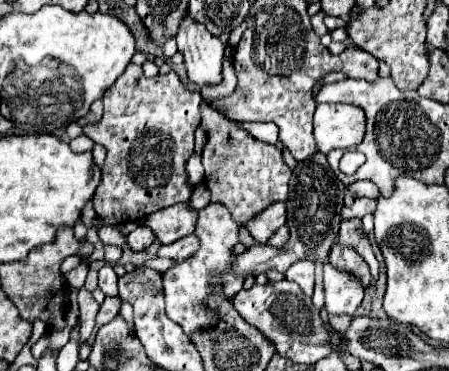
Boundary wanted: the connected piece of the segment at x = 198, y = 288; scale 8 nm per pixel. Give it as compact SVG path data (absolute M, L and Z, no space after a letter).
M208 203L204 209L200 209L198 223L194 235L200 239L200 249L188 257L186 261L178 263L178 267L172 267L164 273L164 295L166 295L166 313L168 317L182 327L182 331L192 337L198 331L206 331L216 327L220 321L220 315L216 309L208 307L208 299L212 295L222 295L226 301L232 301L232 297L242 291L242 283L246 275L238 275L232 269L232 261L236 253L232 251L238 243L238 225L234 225L234 219L230 217L230 211L224 205Z

